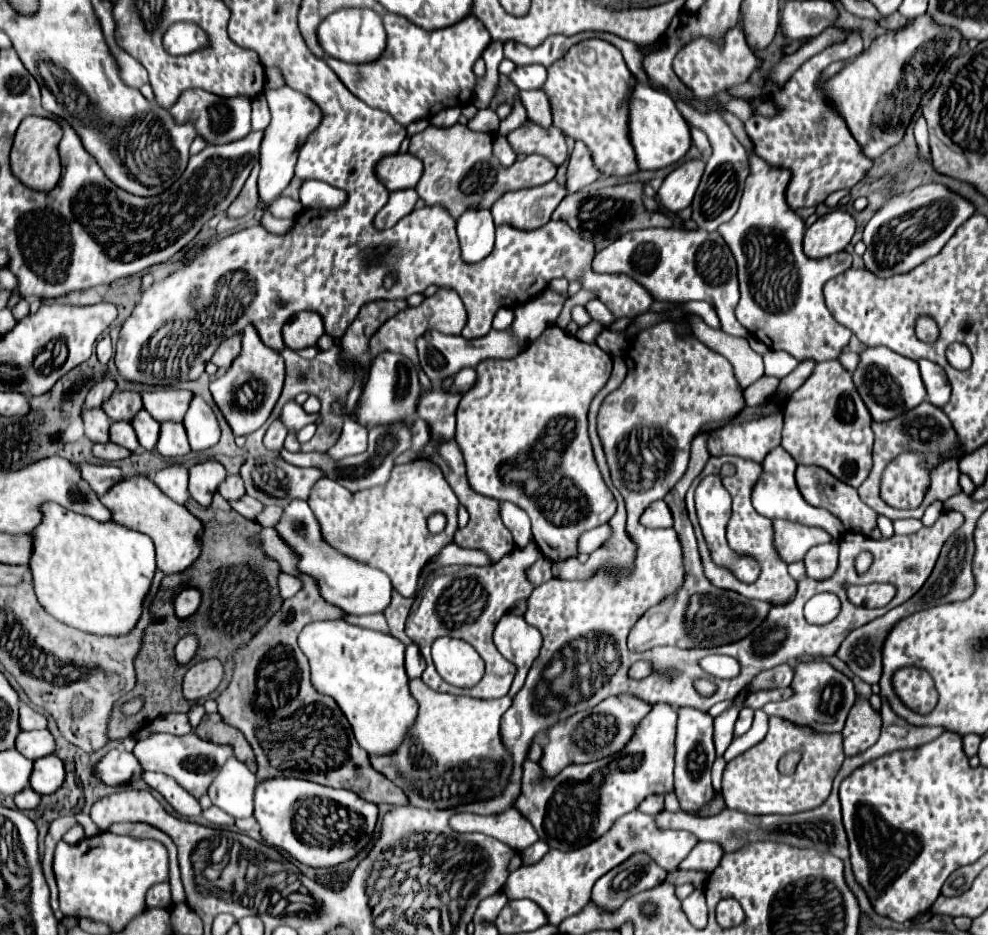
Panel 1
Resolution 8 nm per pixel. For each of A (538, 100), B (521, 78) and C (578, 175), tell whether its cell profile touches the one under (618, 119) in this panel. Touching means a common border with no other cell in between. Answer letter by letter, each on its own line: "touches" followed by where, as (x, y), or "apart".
A: touches (549, 105)
B: touches (545, 79)
C: touches (590, 155)

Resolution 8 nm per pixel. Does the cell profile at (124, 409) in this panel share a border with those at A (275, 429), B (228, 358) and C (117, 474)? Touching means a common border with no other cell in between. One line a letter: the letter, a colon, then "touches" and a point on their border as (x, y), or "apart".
A: apart
B: apart
C: apart

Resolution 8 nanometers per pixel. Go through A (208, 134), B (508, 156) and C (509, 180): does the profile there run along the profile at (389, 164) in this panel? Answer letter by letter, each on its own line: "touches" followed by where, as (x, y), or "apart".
A: apart
B: apart
C: touches (423, 166)

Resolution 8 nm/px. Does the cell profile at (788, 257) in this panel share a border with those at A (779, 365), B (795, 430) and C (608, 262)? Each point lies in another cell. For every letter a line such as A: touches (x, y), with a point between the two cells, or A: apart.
A: touches (787, 352)
B: touches (827, 360)
C: touches (737, 317)

